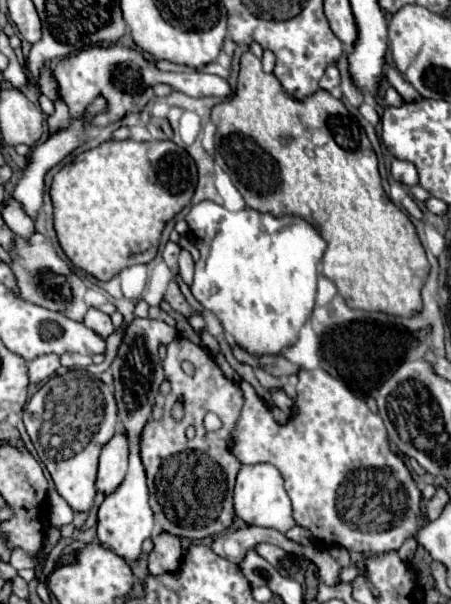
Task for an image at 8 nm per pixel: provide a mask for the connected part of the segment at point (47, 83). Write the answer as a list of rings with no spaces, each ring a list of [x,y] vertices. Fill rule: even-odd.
[[[46,61],[44,63],[44,67],[42,67],[42,73],[40,73],[40,81],[38,81],[38,85],[40,85],[40,91],[48,97],[48,99],[52,99],[52,101],[56,101],[60,95],[58,95],[58,85],[56,85],[56,81],[54,81],[54,77],[52,77],[52,63],[50,61]]]

